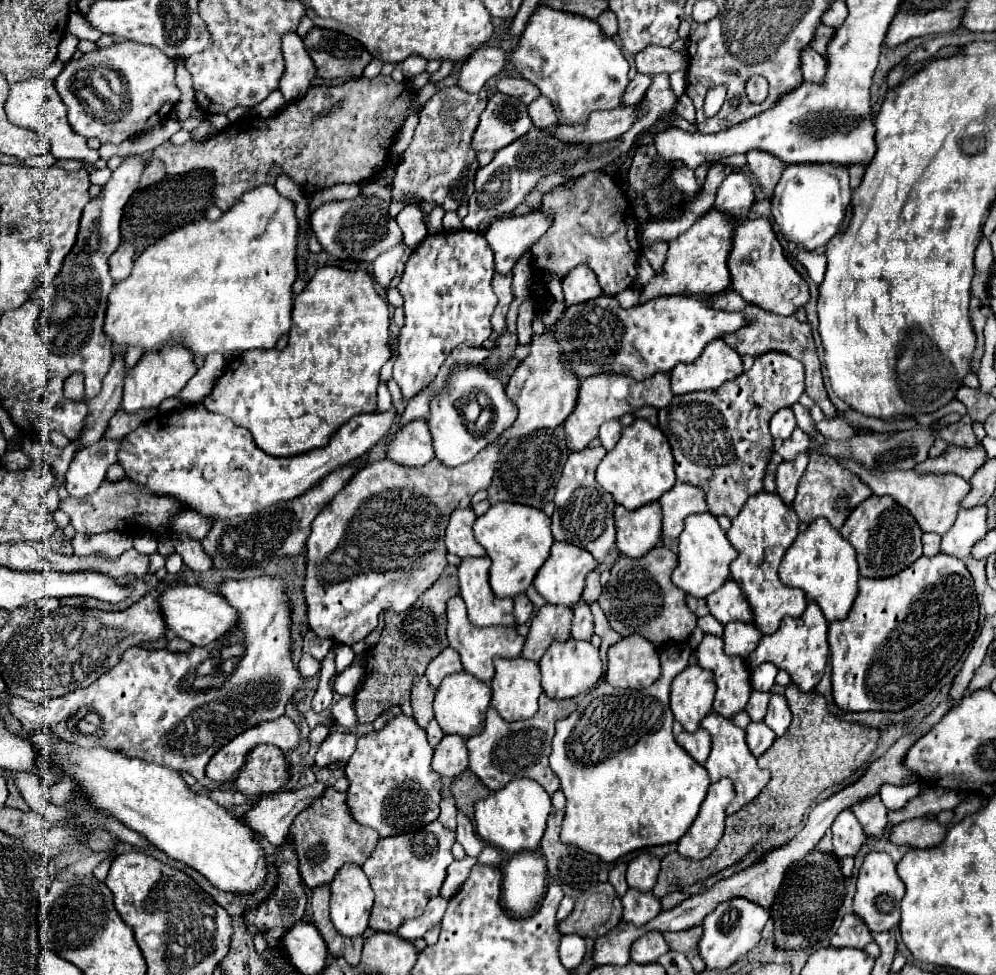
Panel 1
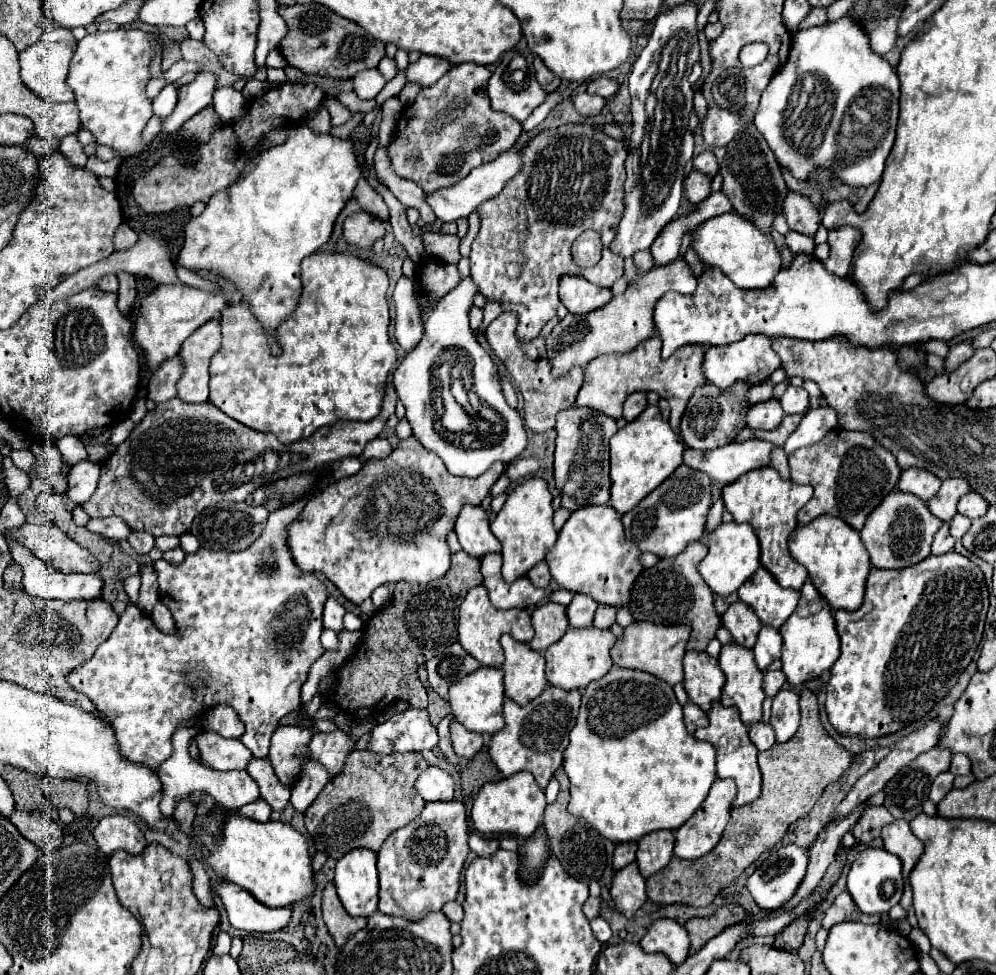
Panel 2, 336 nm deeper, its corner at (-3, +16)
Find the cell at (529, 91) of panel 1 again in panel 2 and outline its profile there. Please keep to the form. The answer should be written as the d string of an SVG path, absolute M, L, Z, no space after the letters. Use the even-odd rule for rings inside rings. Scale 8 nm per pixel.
M535 58L535 72L537 72L537 80L543 84L545 92L557 90L561 86L561 82L563 82L557 74L553 74L553 72L549 72L549 68L545 68L541 58Z

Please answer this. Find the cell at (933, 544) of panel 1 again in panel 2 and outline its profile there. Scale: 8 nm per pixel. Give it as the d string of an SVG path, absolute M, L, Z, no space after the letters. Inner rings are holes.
M943 522L943 526L941 526L941 530L937 532L937 536L935 536L935 540L933 540L933 554L947 554L947 552L951 552L953 550L953 544L955 544L955 540L953 540L953 536L949 534L949 526L947 526L947 522Z

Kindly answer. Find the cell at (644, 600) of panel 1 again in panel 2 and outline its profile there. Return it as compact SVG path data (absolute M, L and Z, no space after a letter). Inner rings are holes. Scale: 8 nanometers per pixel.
M697 542L689 544L681 556L675 558L663 558L655 568L649 568L643 572L643 584L647 580L647 592L639 592L639 580L637 588L633 592L633 600L629 604L635 620L647 620L653 624L687 624L691 626L691 638L687 642L687 650L705 652L707 644L715 638L717 628L721 626L721 618L715 612L713 606L713 592L697 572L697 564L707 556L707 544Z

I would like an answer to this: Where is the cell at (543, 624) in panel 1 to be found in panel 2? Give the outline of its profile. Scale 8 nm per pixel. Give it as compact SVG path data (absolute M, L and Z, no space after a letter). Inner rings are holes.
M545 602L537 606L537 610L533 612L533 628L535 628L535 636L529 642L529 648L537 652L547 650L551 644L561 640L569 628L565 606L557 602Z

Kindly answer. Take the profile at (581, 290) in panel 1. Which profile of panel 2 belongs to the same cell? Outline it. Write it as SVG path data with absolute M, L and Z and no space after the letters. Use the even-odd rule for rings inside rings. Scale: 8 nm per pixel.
M563 276L559 282L559 298L561 304L573 314L587 314L611 300L611 290L603 290L585 278L579 276Z

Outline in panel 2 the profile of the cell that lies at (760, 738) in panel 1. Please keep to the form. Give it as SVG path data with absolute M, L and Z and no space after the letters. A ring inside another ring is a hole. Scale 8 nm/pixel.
M763 722L749 726L749 738L757 746L759 752L763 752L767 748L773 748L773 744L775 744L773 728L769 724L763 724Z

